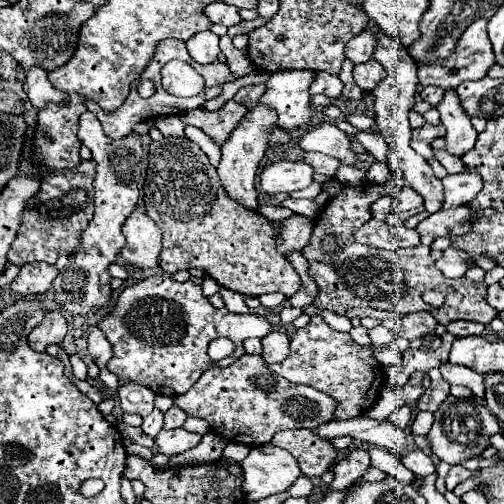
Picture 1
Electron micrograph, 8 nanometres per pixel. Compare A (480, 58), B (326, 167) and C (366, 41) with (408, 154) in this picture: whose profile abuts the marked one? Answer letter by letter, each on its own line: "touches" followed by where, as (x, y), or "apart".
A: touches (417, 75)
B: apart
C: touches (375, 40)

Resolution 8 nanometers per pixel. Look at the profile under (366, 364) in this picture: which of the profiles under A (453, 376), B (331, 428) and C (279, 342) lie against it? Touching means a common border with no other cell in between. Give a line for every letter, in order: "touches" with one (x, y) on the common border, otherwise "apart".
A: apart
B: touches (349, 418)
C: touches (286, 356)

